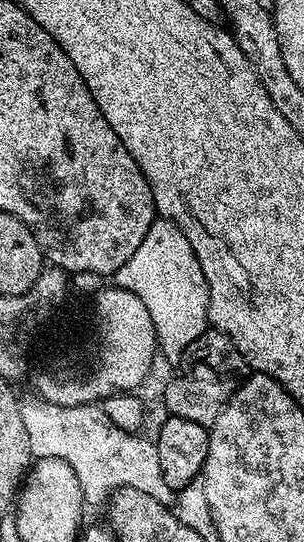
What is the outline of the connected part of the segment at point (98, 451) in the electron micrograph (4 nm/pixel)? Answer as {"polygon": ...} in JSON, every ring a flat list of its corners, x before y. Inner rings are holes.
{"polygon":[[39,401,38,406,22,406,22,419,24,420,25,431,28,432,29,447,35,459,55,458,64,460,72,472,76,472,76,480,80,480,80,492,83,503,90,502,105,503,107,498,114,491,124,488,136,488,145,495,152,496,161,505,173,507,176,491,168,488,168,483,164,480,164,472,160,472,160,456,157,445,150,442,138,432,131,432,124,428,116,428,112,420,102,410,101,405,91,404,89,406,79,406,76,412,71,412,65,406,51,406,48,402]]}

